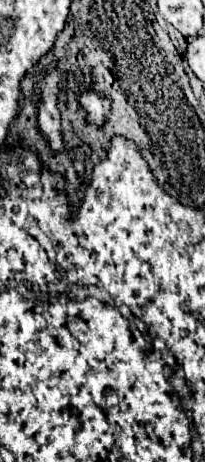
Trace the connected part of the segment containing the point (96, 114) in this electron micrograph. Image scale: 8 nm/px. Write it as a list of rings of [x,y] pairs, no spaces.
[[[83,92],[81,104],[87,110],[87,118],[91,122],[97,122],[97,124],[103,124],[105,122],[105,116],[109,112],[107,98],[101,98],[99,94],[93,94],[93,92]]]

